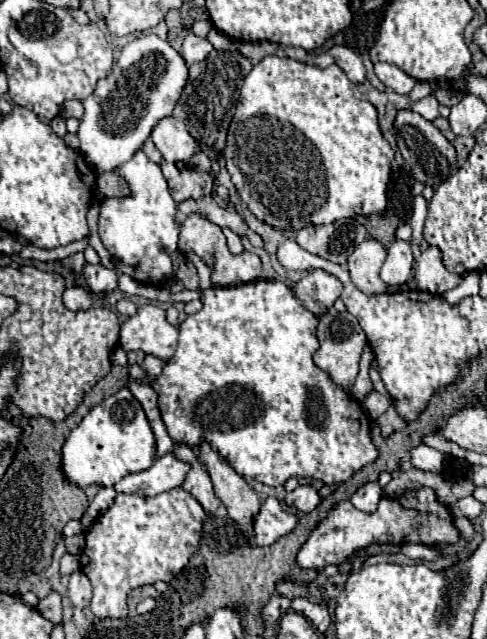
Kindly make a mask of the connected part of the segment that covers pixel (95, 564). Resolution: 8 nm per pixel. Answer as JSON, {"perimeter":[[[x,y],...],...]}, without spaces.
{"perimeter":[[[172,488],[170,492],[162,492],[152,498],[136,494],[118,494],[106,514],[98,516],[86,532],[86,546],[80,554],[80,566],[94,588],[94,596],[90,602],[92,614],[98,618],[126,618],[126,596],[130,590],[154,584],[158,580],[170,584],[172,578],[188,564],[192,554],[200,548],[204,524],[208,518],[210,514],[202,508],[202,504],[184,488]]]}

